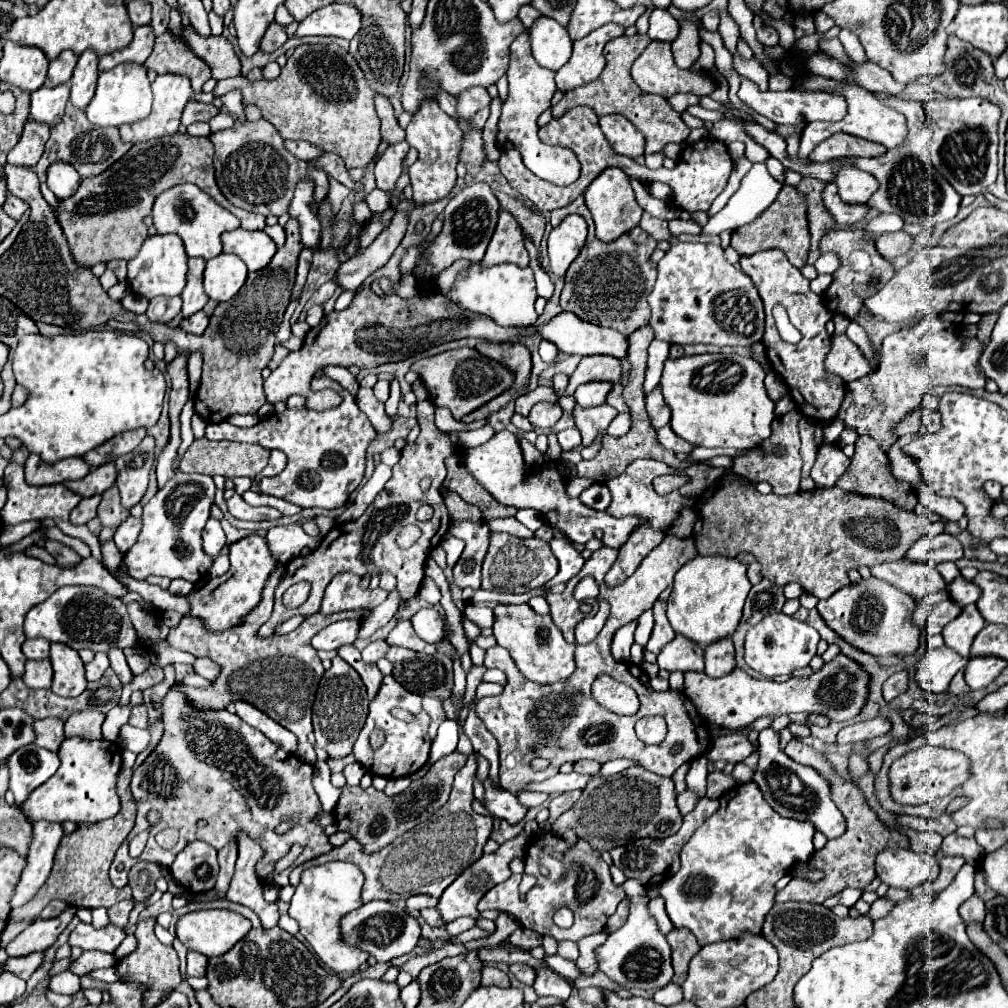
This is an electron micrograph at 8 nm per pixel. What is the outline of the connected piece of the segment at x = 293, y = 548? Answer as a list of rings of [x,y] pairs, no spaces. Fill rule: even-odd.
[[[287,524],[287,526],[275,526],[265,536],[269,550],[279,562],[289,562],[299,556],[303,548],[315,550],[321,544],[321,538],[307,536],[299,524]]]

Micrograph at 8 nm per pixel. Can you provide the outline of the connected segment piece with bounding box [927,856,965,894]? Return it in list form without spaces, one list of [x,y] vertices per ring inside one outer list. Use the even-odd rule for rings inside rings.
[[[941,856],[939,864],[941,864],[939,876],[927,884],[927,892],[931,894],[937,894],[941,892],[941,888],[947,888],[947,884],[951,884],[951,878],[957,876],[957,870],[965,864],[965,860],[957,856]]]

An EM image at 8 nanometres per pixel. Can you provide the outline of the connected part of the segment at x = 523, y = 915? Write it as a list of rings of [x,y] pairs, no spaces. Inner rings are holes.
[[[537,832],[531,836],[531,844],[525,852],[525,874],[537,878],[537,884],[527,892],[519,892],[521,874],[513,874],[507,882],[491,888],[479,902],[479,912],[483,910],[501,910],[511,914],[523,928],[531,928],[541,936],[553,936],[555,940],[581,940],[589,934],[601,932],[615,912],[617,904],[625,898],[621,886],[615,886],[609,874],[609,866],[603,862],[601,852],[591,848],[587,840],[577,838],[571,846],[561,836],[553,832]],[[561,906],[567,906],[575,914],[575,924],[567,930],[553,924],[553,914]]]

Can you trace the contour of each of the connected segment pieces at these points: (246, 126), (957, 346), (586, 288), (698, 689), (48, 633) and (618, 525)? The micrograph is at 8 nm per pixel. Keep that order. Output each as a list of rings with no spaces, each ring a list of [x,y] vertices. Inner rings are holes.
[[[263,118],[257,122],[235,120],[231,128],[211,134],[209,138],[215,144],[213,164],[215,164],[217,184],[221,192],[227,196],[227,200],[239,208],[245,208],[249,212],[257,212],[263,216],[269,216],[269,214],[281,216],[287,212],[291,196],[295,192],[295,184],[301,178],[315,180],[317,202],[321,202],[327,196],[327,188],[329,188],[327,174],[319,168],[313,168],[309,162],[299,160],[289,150],[285,150],[283,138],[279,136],[279,132]]]
[[[923,318],[917,326],[889,334],[881,342],[881,362],[877,370],[846,384],[845,400],[835,418],[843,420],[845,428],[855,428],[859,436],[877,440],[887,454],[891,444],[899,440],[893,432],[897,422],[903,420],[903,416],[909,416],[933,386],[985,388],[987,380],[977,364],[981,350],[983,344],[975,336],[971,340],[959,336],[959,324],[955,326],[941,318]],[[877,400],[887,400],[887,406],[881,406]]]
[[[583,196],[571,202],[565,208],[551,212],[551,226],[557,227],[559,222],[569,216],[579,214],[589,224],[587,244],[581,254],[571,264],[571,276],[565,276],[565,288],[561,292],[561,306],[565,312],[573,312],[585,322],[613,328],[623,336],[629,336],[637,328],[649,322],[649,304],[647,294],[651,292],[657,278],[657,264],[651,262],[651,254],[657,248],[657,242],[639,226],[631,230],[631,234],[623,234],[619,240],[601,242],[593,230],[593,218],[585,206]]]
[[[837,654],[833,662],[827,662],[819,672],[809,678],[789,678],[787,682],[751,678],[747,672],[735,668],[721,678],[709,678],[703,672],[685,672],[685,696],[697,706],[699,714],[721,728],[749,726],[761,716],[781,716],[793,712],[825,714],[831,720],[845,722],[855,718],[867,700],[869,676],[851,658]]]
[[[63,586],[45,602],[33,606],[25,618],[27,638],[45,638],[61,642],[75,650],[89,648],[93,652],[109,652],[109,648],[139,648],[141,640],[133,630],[125,604],[99,588],[91,586]]]
[[[507,430],[497,432],[483,446],[469,448],[463,456],[463,464],[485,486],[485,490],[495,500],[499,500],[505,506],[519,508],[519,510],[521,508],[537,510],[545,524],[559,528],[575,544],[587,544],[593,538],[593,530],[599,528],[599,530],[603,530],[603,544],[617,550],[617,548],[621,548],[621,544],[625,544],[625,540],[631,536],[631,532],[635,528],[639,528],[639,524],[643,524],[643,520],[639,520],[637,516],[635,518],[627,516],[625,520],[619,520],[607,512],[597,512],[593,508],[587,508],[577,498],[569,498],[565,492],[567,476],[559,470],[557,462],[547,462],[539,472],[529,472],[527,464],[523,460],[519,438]]]

